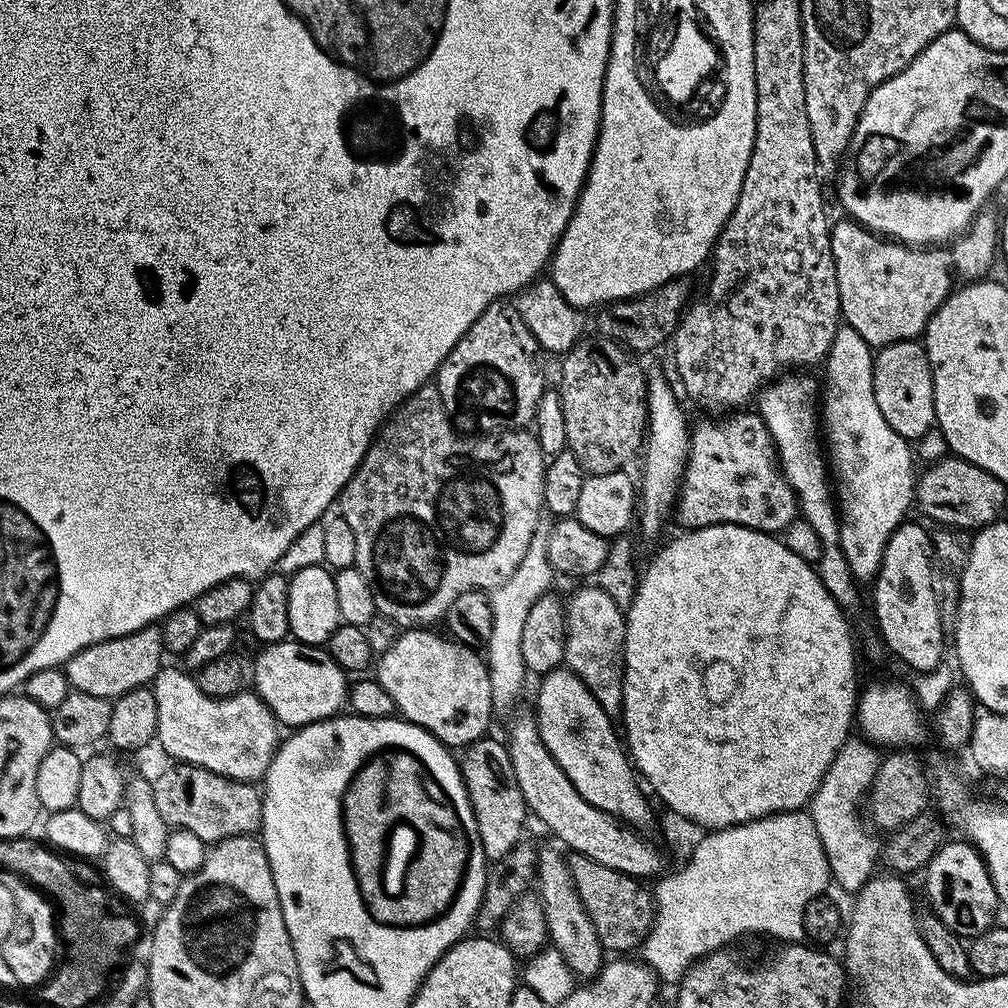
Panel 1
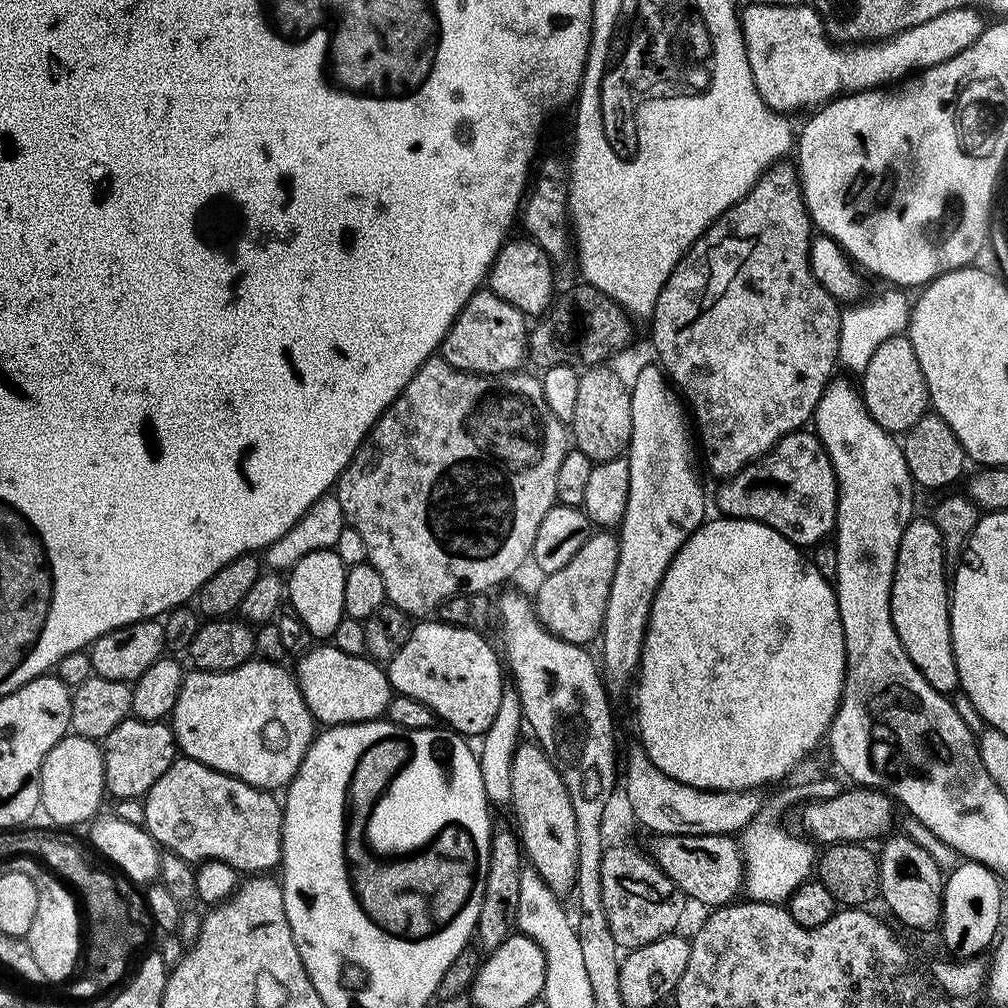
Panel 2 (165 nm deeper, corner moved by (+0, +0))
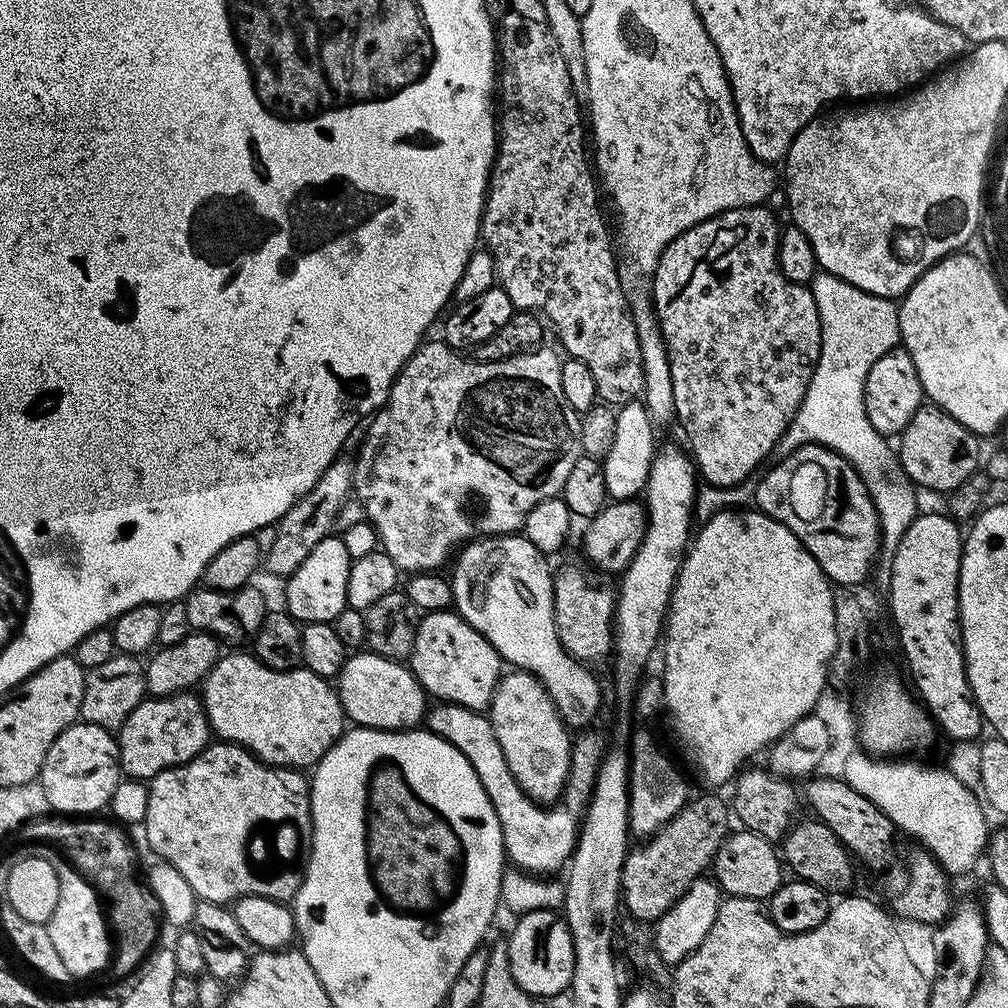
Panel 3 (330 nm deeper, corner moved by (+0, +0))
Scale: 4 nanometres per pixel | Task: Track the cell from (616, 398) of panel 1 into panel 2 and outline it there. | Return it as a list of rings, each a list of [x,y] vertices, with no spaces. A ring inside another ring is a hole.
[[[592,366],[580,372],[578,399],[574,418],[570,422],[570,436],[574,446],[582,450],[593,462],[621,459],[628,451],[632,440],[632,394],[624,384],[608,369],[608,366]]]

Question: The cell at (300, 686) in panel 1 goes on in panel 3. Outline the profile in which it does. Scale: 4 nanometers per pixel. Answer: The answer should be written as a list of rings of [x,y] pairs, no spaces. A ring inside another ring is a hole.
[[[360,650],[345,659],[334,687],[340,696],[345,717],[361,728],[378,728],[381,732],[412,730],[426,716],[426,693],[407,663],[382,658],[377,652]]]

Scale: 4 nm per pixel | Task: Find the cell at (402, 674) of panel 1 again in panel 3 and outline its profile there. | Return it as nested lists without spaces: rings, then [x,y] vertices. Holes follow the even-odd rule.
[[[455,611],[430,612],[421,619],[410,661],[412,673],[429,697],[484,712],[492,703],[502,661],[494,646]]]

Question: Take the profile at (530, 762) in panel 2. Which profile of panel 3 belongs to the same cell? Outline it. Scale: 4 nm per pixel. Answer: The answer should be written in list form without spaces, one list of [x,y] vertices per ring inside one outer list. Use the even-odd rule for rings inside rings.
[[[505,671],[496,683],[490,719],[502,746],[502,755],[506,757],[506,766],[510,766],[510,774],[514,774],[518,786],[541,806],[557,803],[568,782],[574,740],[544,683],[529,672]]]

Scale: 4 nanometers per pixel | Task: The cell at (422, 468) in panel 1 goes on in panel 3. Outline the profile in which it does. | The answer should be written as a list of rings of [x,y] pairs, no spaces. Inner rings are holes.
[[[439,339],[431,340],[421,343],[415,354],[405,362],[402,370],[396,375],[396,381],[388,391],[388,401],[367,421],[368,433],[360,444],[360,457],[357,455],[354,460],[352,491],[355,499],[360,500],[366,508],[368,523],[376,527],[379,547],[387,556],[394,558],[394,566],[404,574],[443,569],[443,564],[447,565],[453,559],[454,553],[471,541],[519,533],[534,506],[563,493],[566,478],[570,475],[574,462],[578,462],[582,455],[581,413],[576,412],[574,406],[570,406],[570,402],[566,402],[566,394],[562,391],[561,357],[556,357],[550,349],[544,348],[545,346],[537,346],[527,352],[519,352],[517,356],[506,356],[498,362],[482,364],[475,358],[463,360],[460,357],[463,355],[457,354],[447,344]]]

